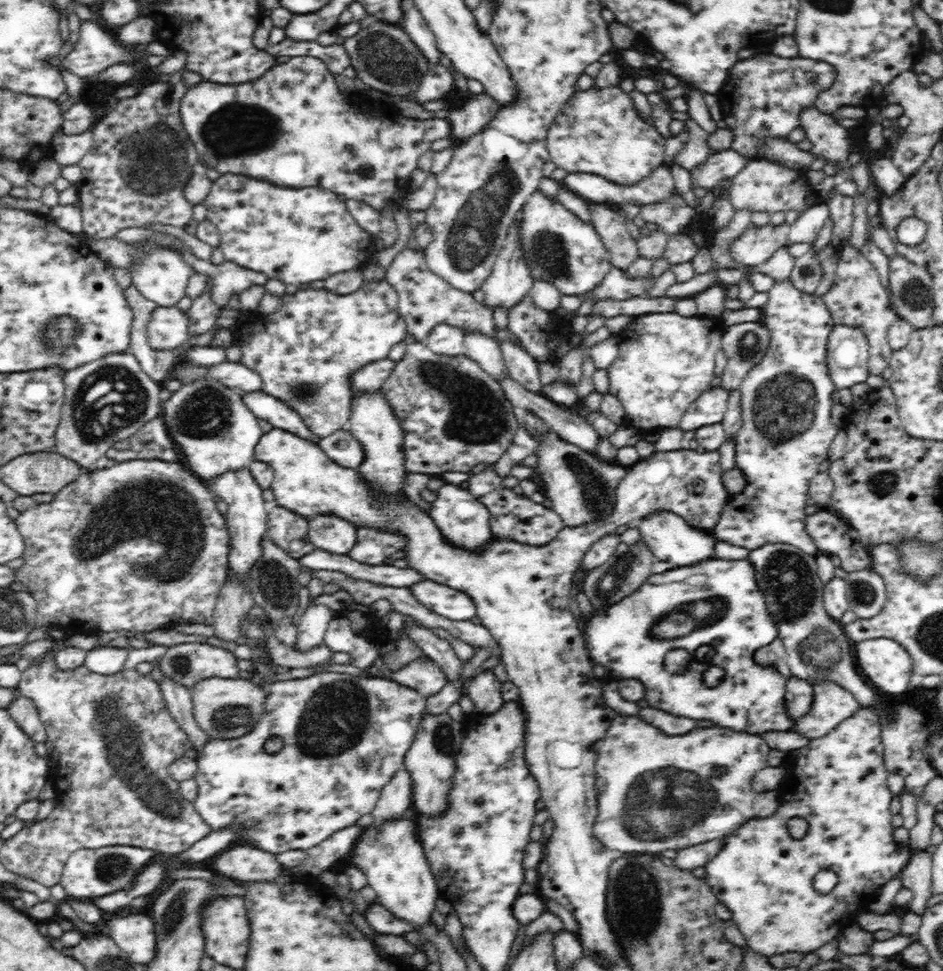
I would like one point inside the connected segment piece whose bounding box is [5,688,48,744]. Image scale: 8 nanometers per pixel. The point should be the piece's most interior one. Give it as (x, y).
(23, 710)

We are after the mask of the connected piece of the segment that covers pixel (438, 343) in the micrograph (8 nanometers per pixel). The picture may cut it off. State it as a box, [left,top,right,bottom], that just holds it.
[424,324,467,356]

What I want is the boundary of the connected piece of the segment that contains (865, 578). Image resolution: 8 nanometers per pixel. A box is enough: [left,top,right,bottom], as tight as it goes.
[846,568,886,620]

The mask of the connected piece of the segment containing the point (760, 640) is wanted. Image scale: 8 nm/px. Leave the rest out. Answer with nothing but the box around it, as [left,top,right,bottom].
[583,558,795,734]

